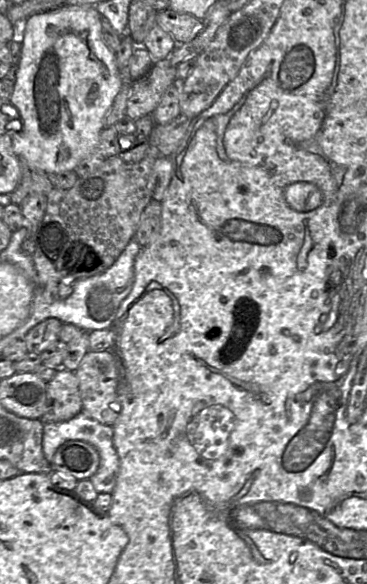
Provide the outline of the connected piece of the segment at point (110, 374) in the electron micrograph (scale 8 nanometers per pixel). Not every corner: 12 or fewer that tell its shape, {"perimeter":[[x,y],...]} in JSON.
{"perimeter":[[88,351],[74,372],[82,411],[113,426],[121,412],[114,352]]}

